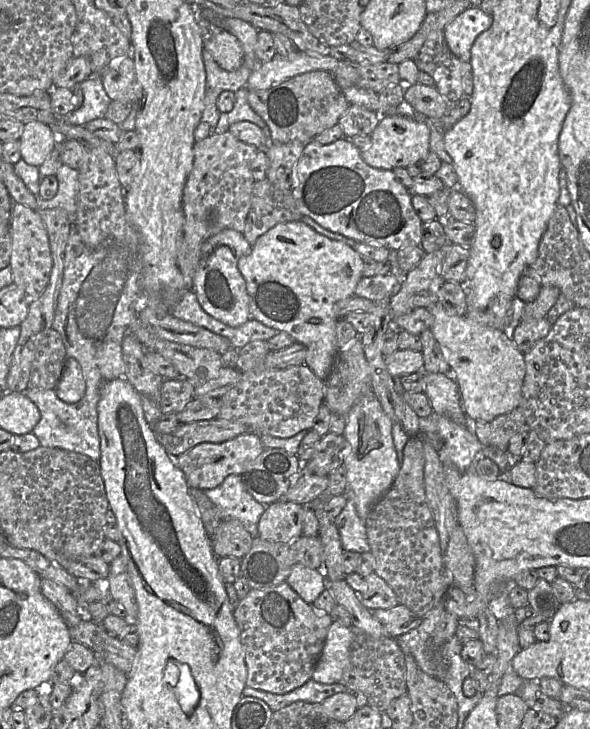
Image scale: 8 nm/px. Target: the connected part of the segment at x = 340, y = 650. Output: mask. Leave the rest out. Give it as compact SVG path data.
M333 621L312 674L312 680L333 684L346 679L350 665L350 648L355 630Z

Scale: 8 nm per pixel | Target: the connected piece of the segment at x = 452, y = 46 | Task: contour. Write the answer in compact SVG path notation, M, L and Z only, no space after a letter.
M468 7L443 29L449 49L460 60L469 61L476 38L488 30L492 23L492 15L483 12L479 7Z

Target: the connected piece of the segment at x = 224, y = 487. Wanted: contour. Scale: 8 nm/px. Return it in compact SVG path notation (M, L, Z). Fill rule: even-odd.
M229 475L217 487L203 491L217 507L222 519L236 519L253 539L258 537L258 523L267 506L252 497L241 475Z

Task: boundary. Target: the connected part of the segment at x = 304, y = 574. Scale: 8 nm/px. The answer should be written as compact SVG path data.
M301 564L293 567L286 583L308 604L313 604L327 588L327 580L321 571Z

